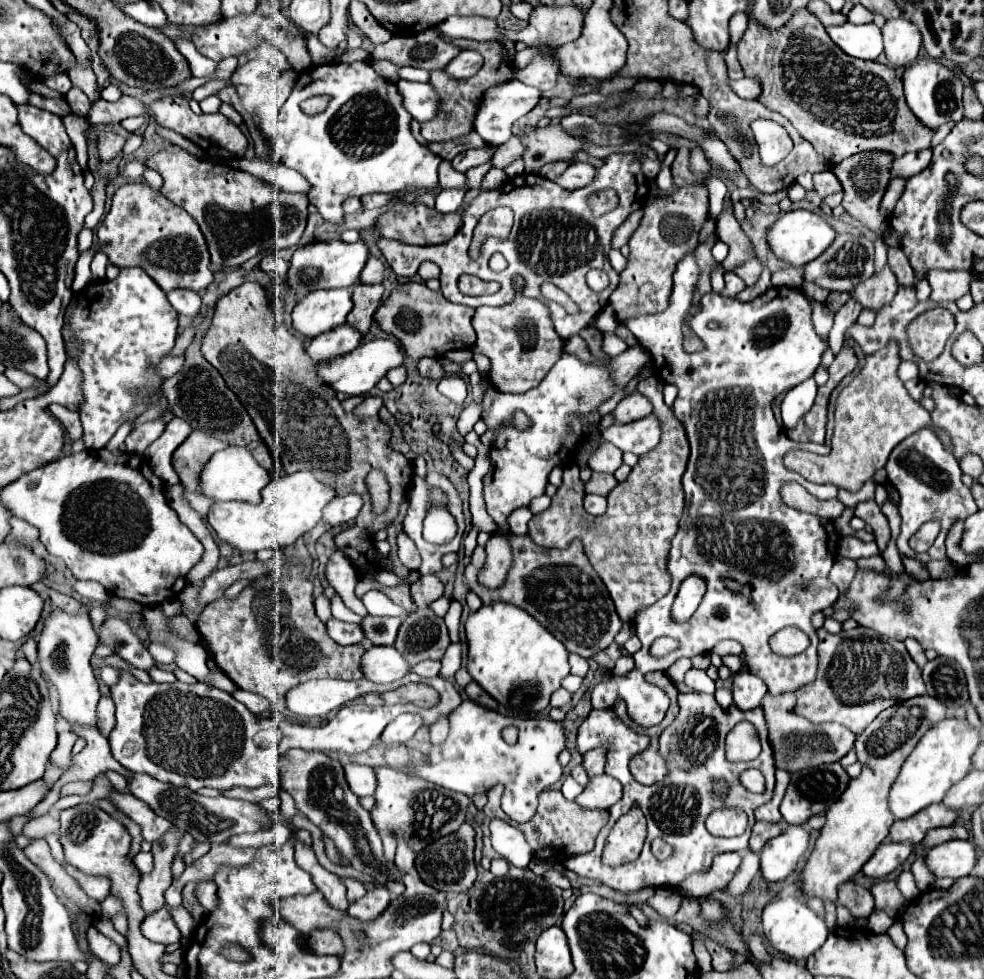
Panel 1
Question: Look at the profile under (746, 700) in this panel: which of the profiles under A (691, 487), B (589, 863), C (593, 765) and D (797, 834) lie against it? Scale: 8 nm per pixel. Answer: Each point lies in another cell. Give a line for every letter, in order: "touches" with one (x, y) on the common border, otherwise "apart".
A: touches (758, 677)
B: touches (742, 710)
C: apart
D: apart

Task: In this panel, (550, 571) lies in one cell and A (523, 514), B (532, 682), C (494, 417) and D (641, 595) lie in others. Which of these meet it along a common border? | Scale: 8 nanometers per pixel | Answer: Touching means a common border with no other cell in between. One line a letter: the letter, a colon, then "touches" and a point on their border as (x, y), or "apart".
A: touches (519, 534)
B: touches (535, 618)
C: touches (485, 561)
D: touches (590, 565)

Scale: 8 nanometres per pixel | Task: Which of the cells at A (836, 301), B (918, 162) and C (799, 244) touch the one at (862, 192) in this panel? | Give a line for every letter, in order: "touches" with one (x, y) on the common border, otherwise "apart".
A: apart
B: touches (891, 167)
C: apart

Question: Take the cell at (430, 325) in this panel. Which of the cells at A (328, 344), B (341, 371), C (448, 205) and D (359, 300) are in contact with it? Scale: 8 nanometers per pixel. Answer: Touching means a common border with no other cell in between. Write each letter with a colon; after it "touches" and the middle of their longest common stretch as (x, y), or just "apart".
A: apart
B: touches (392, 337)
C: apart
D: touches (376, 311)

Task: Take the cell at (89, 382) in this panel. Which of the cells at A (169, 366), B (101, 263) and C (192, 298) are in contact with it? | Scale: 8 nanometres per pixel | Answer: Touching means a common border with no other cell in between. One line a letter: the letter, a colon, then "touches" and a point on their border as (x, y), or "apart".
A: touches (158, 364)
B: touches (100, 280)
C: touches (172, 305)

